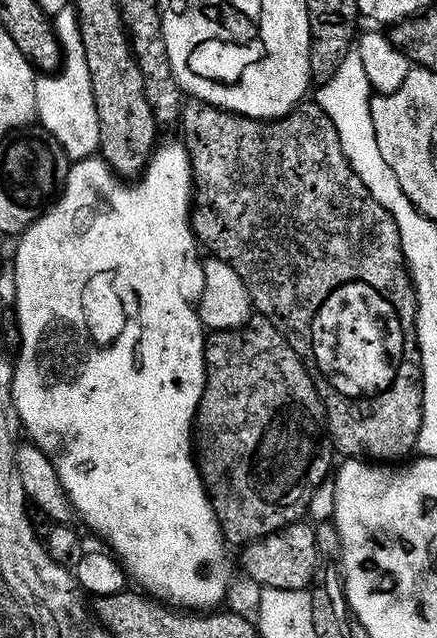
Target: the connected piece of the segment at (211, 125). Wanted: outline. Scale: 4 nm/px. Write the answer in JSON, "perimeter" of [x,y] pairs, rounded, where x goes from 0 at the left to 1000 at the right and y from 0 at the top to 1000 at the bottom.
{"perimeter":[[[430,157],[419,161],[412,176],[410,202],[421,202],[416,221],[430,235],[430,243],[439,252],[439,295],[444,299],[444,315],[439,320],[439,361],[449,367],[449,378],[460,387],[476,390],[478,400],[506,404],[563,445],[568,464],[577,470],[584,491],[611,498],[636,520],[650,524],[650,530],[673,545],[673,552],[696,567],[696,575],[705,580],[728,574],[719,561],[719,539],[714,539],[714,520],[705,527],[705,505],[714,502],[714,489],[723,480],[737,473],[741,461],[769,461],[773,455],[792,448],[824,448],[833,455],[828,467],[851,458],[865,467],[874,467],[906,495],[920,495],[929,520],[952,520],[952,453],[943,450],[943,434],[934,431],[934,415],[924,412],[924,397],[920,382],[911,370],[911,351],[902,351],[902,339],[847,307],[838,288],[801,263],[792,245],[783,238],[783,226],[773,219],[773,201],[764,201],[764,188],[746,182],[746,176],[721,158],[698,157],[666,172],[645,185],[629,188],[606,188],[600,185],[565,185],[551,179],[538,179],[524,172],[510,172],[497,166],[485,166],[476,160],[455,157]]]}

